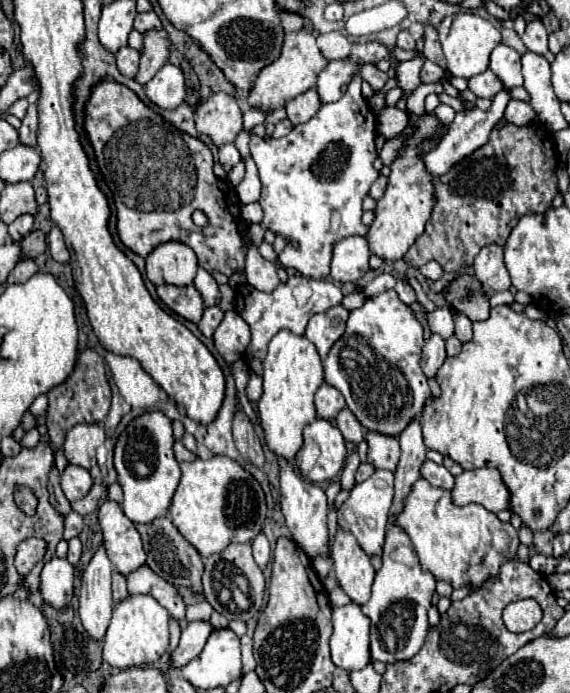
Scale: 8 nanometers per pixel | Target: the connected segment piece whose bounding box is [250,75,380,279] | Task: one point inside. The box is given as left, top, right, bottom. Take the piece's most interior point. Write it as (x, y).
(314, 180)

